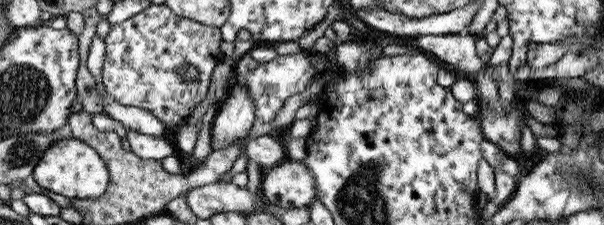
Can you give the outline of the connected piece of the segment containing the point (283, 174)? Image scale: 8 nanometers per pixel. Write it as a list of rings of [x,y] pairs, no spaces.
[[[286,160],[271,169],[265,169],[260,190],[267,202],[284,208],[310,206],[318,190],[310,168],[304,160]]]

